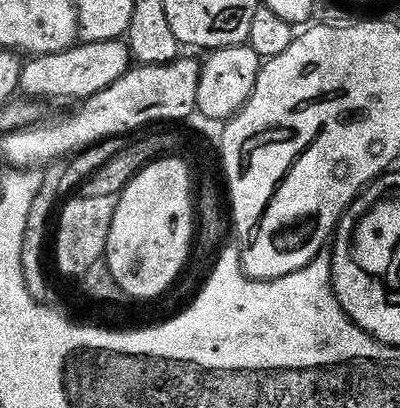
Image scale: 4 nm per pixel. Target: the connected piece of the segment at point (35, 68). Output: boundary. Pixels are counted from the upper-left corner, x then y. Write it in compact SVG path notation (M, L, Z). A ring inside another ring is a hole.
M125 39L75 42L59 52L30 56L20 70L18 87L30 98L81 102L87 96L104 90L104 86L116 82L116 78L120 78L120 74L124 74L131 66L132 57Z

